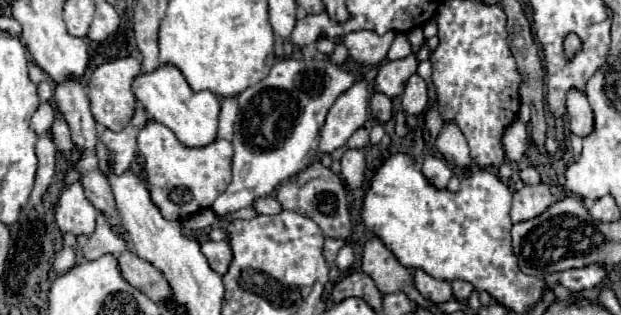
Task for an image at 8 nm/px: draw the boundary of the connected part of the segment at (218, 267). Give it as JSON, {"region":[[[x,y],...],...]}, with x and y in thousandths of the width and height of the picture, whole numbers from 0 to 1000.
{"region":[[[335,762],[325,775],[325,800],[332,806],[341,857],[348,857],[351,870],[364,870],[367,844],[374,832],[374,787],[364,762],[354,762],[354,768]]]}

